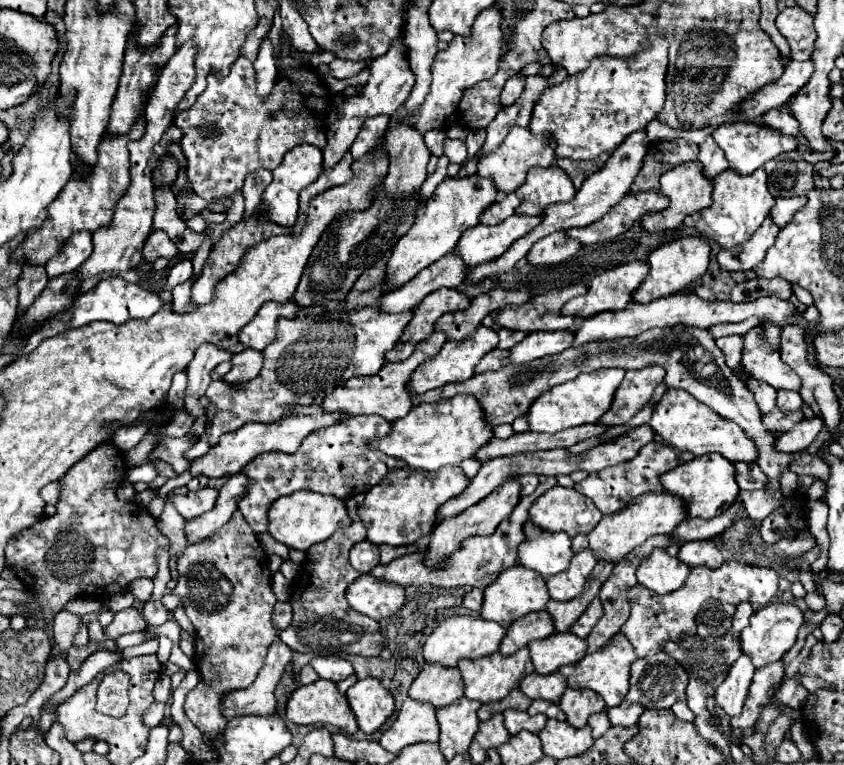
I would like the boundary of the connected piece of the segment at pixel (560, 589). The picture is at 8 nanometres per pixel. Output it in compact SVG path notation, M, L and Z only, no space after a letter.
M590 549L576 553L566 571L556 573L546 579L546 587L550 591L550 597L556 601L570 601L572 597L580 595L594 565L596 565L596 557Z

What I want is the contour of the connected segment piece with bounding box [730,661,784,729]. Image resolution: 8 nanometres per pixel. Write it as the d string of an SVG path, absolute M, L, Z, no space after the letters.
M776 661L772 665L766 665L764 669L756 669L756 675L752 679L748 697L744 701L744 709L740 715L730 719L732 728L754 727L756 721L760 719L762 707L766 707L774 695L774 685L782 681L784 675L784 663Z

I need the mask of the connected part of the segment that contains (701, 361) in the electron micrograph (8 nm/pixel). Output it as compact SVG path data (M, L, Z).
M676 325L672 329L650 329L650 331L644 331L640 337L632 337L632 339L624 337L620 341L596 341L592 345L584 345L584 349L566 349L560 355L544 357L528 365L506 365L492 373L472 375L468 381L462 381L456 385L442 385L440 389L432 389L428 393L416 395L414 405L434 403L436 393L441 393L440 398L444 399L461 394L474 395L484 407L484 411L488 413L488 421L492 421L492 425L502 425L502 423L512 423L516 417L522 417L544 391L552 389L554 385L576 379L580 373L590 373L604 367L642 369L646 365L662 365L666 369L664 383L668 387L684 389L692 393L696 399L700 399L710 409L714 409L720 417L738 423L744 429L744 433L756 443L756 449L758 449L756 465L770 477L770 483L766 485L766 489L780 489L778 477L782 469L788 467L790 454L776 451L774 447L776 439L762 425L762 413L754 401L754 395L750 393L746 383L726 365L724 353L718 349L708 329Z

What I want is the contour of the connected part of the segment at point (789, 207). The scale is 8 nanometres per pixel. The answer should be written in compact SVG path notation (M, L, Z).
M794 195L794 197L788 197L788 199L776 197L776 205L770 211L772 213L772 219L776 221L778 227L784 227L792 219L792 215L796 213L796 209L802 209L806 201L808 201L806 195L802 195L802 197Z

